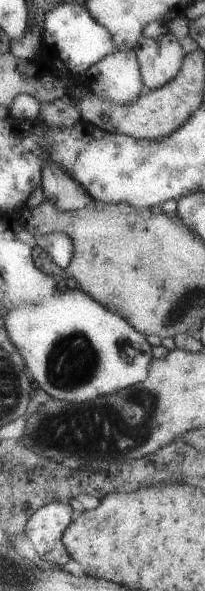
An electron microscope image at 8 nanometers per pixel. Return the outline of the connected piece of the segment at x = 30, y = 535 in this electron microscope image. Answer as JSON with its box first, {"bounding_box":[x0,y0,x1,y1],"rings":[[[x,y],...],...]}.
{"bounding_box":[23,502,72,567],"rings":[[[50,502],[37,509],[23,528],[35,554],[55,567],[61,567],[70,559],[60,540],[71,524],[72,513],[67,502]]]}

